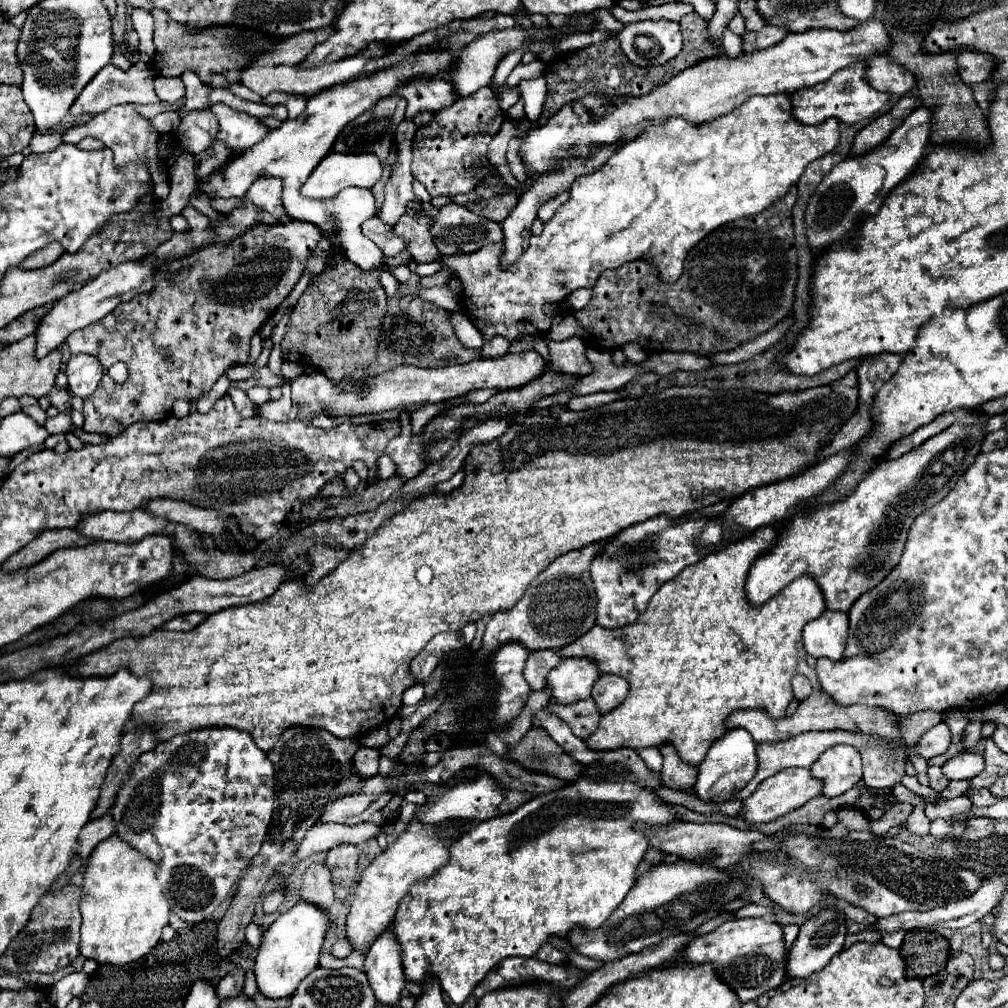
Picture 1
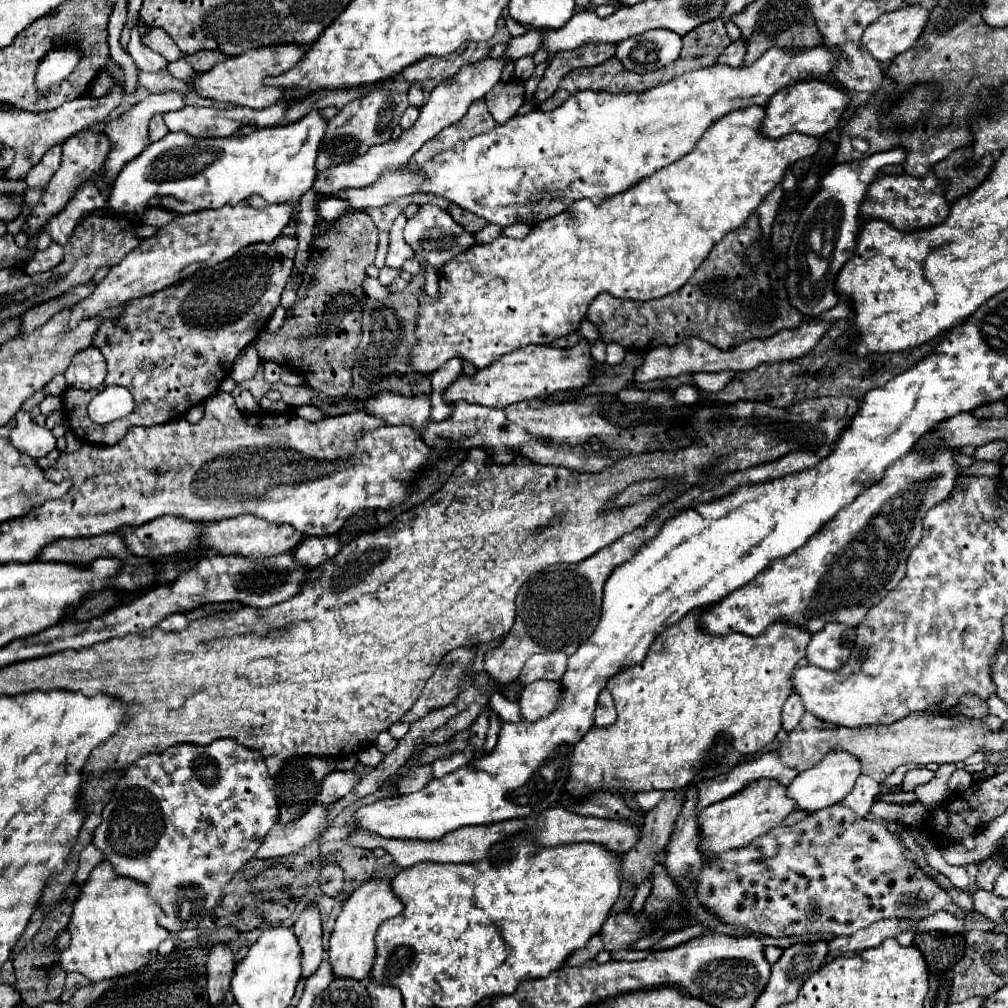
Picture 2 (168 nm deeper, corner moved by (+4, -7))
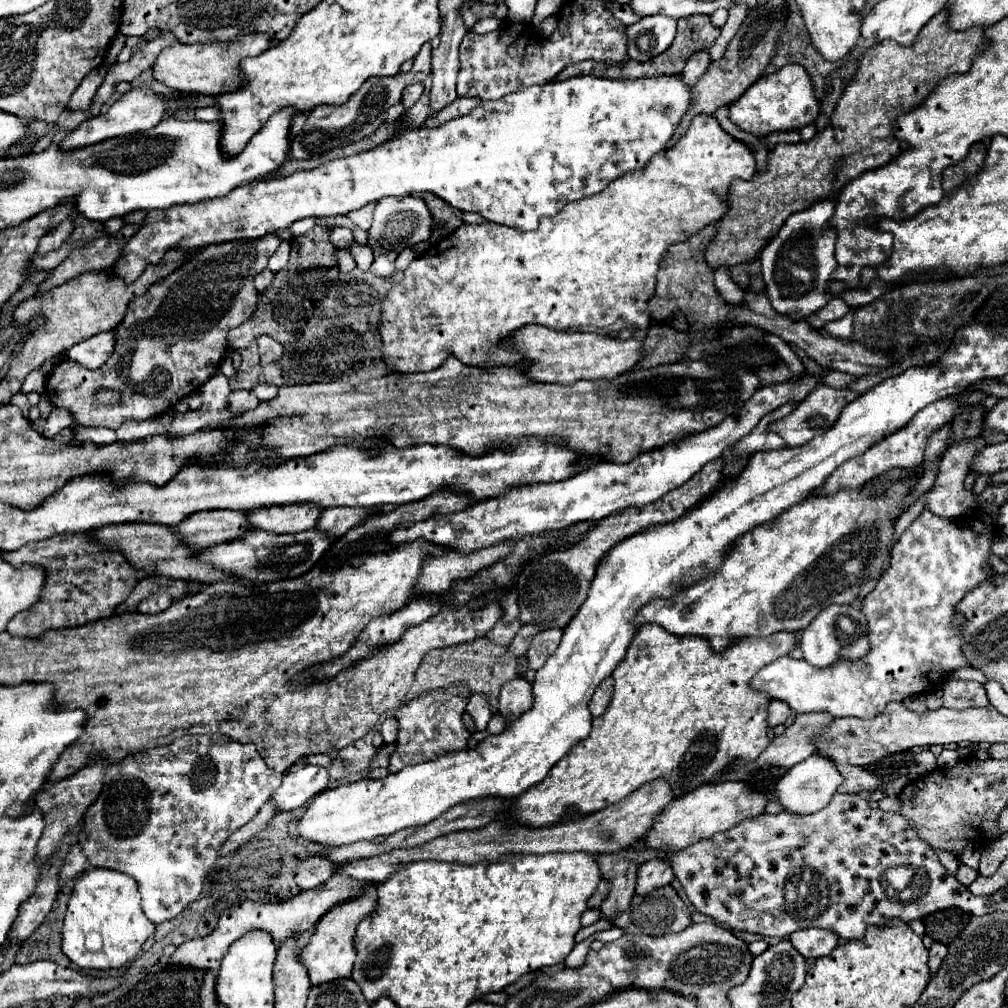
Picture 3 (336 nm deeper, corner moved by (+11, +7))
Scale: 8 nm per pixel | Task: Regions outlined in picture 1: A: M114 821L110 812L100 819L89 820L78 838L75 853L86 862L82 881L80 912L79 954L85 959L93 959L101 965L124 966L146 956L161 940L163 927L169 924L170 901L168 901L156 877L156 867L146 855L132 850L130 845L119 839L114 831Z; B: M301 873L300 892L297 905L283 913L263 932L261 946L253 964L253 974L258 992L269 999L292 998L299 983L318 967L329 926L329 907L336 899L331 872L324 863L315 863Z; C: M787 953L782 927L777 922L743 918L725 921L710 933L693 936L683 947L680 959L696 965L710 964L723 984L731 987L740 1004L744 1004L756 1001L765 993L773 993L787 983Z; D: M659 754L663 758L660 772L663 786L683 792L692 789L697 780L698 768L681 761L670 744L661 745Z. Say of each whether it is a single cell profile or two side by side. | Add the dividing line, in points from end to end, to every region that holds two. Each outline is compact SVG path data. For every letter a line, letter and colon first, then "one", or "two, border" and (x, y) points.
A: two, border (114, 834), (112, 833), (101, 841), (90, 852), (86, 861)
B: two, border (298, 899), (313, 903), (326, 913)
C: one
D: one

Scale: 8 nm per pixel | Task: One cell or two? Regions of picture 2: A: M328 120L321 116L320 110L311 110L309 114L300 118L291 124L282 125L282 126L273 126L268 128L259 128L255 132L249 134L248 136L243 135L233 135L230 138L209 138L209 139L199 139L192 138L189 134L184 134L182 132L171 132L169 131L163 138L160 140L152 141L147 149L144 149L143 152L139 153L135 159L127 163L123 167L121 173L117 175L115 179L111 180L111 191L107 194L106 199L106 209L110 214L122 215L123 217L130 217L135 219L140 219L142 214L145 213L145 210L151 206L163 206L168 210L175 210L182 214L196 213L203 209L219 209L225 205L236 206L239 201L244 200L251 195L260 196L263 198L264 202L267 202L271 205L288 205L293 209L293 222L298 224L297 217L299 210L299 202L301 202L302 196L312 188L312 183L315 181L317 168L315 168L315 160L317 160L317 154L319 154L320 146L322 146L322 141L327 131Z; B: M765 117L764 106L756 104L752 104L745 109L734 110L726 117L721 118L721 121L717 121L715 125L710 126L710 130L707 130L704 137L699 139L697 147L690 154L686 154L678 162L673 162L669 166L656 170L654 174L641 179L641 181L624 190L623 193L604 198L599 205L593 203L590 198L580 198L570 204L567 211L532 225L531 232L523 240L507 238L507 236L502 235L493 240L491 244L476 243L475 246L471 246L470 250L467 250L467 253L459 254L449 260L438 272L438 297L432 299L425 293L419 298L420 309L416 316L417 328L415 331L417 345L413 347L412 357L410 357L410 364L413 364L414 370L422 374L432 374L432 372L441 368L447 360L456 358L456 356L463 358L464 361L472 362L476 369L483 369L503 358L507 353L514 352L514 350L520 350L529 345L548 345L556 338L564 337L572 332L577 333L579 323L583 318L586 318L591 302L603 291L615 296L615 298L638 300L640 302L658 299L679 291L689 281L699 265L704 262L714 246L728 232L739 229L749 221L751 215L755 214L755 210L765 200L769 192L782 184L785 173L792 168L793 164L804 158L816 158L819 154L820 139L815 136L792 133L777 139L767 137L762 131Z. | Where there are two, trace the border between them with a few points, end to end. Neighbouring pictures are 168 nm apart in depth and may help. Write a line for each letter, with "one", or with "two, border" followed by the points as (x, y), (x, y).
A: one
B: one

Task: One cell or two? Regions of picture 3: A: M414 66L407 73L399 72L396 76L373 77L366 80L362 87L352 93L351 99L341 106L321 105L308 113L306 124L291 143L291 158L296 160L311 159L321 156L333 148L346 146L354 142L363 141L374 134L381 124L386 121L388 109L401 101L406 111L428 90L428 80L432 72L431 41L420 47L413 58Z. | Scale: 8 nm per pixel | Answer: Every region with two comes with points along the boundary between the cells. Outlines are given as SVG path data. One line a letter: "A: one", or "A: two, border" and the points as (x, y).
A: two, border (426, 82), (424, 80), (410, 82), (402, 90), (401, 100)

